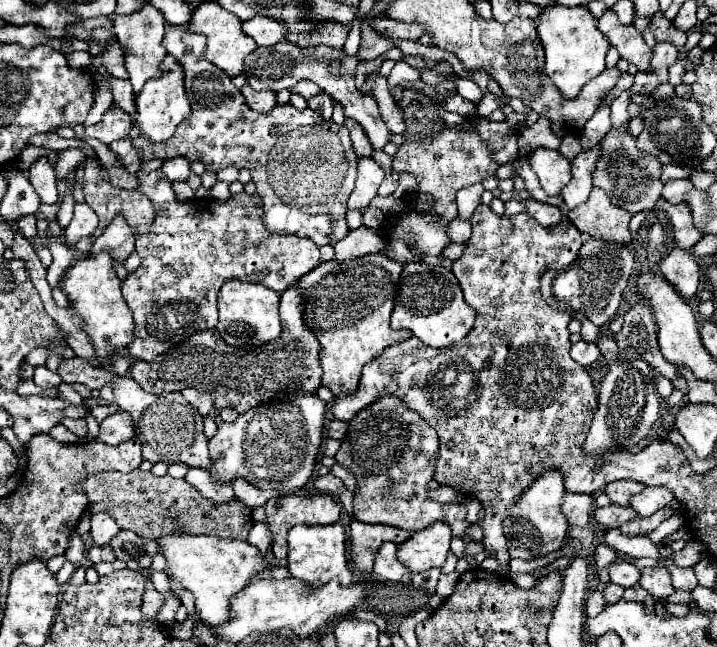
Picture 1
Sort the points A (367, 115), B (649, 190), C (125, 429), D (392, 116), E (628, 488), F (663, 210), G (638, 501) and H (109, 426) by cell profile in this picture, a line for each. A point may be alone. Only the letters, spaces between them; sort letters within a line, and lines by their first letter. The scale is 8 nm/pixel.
A
B
C H
D
E
F
G

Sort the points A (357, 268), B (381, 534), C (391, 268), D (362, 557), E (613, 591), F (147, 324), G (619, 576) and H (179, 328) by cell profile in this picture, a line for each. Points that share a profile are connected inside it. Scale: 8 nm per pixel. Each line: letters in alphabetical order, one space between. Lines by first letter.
A C
B D
E
F H
G

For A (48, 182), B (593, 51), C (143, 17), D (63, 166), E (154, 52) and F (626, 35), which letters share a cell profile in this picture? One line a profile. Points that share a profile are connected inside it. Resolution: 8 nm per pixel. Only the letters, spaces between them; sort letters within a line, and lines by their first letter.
A
B
C E
D
F

